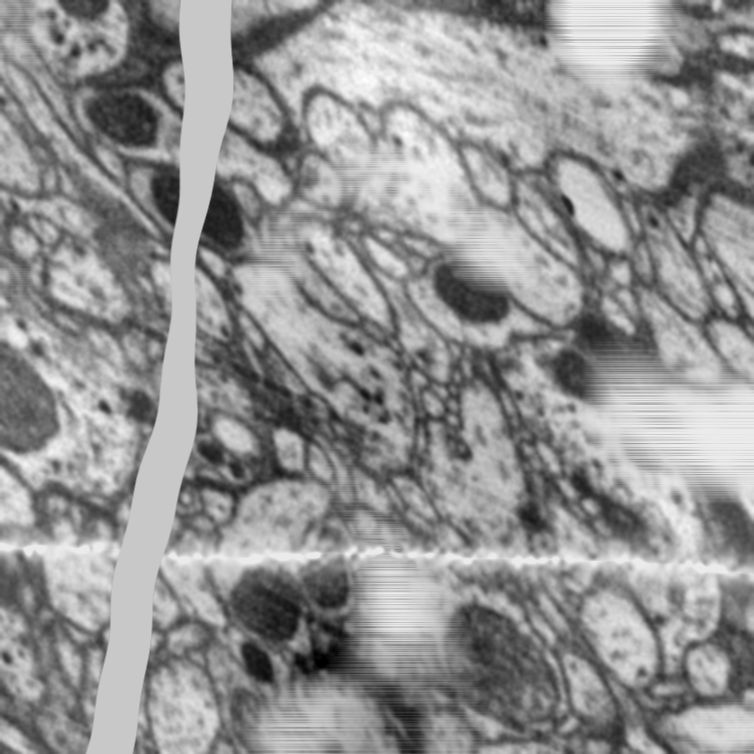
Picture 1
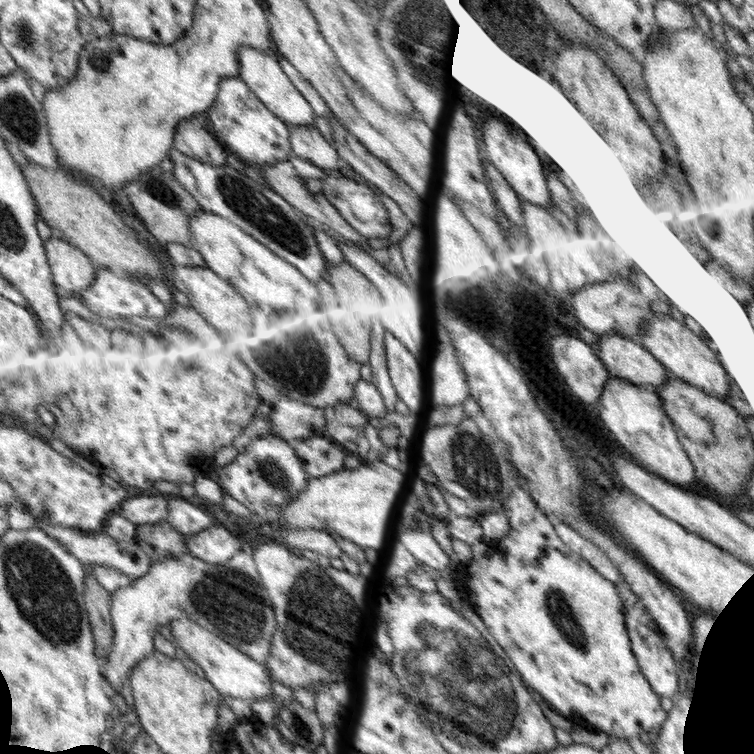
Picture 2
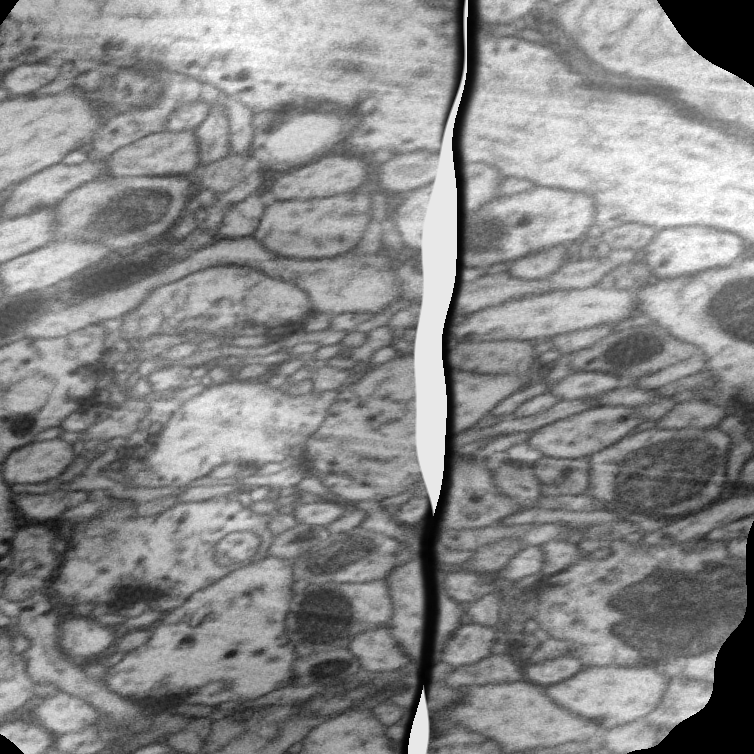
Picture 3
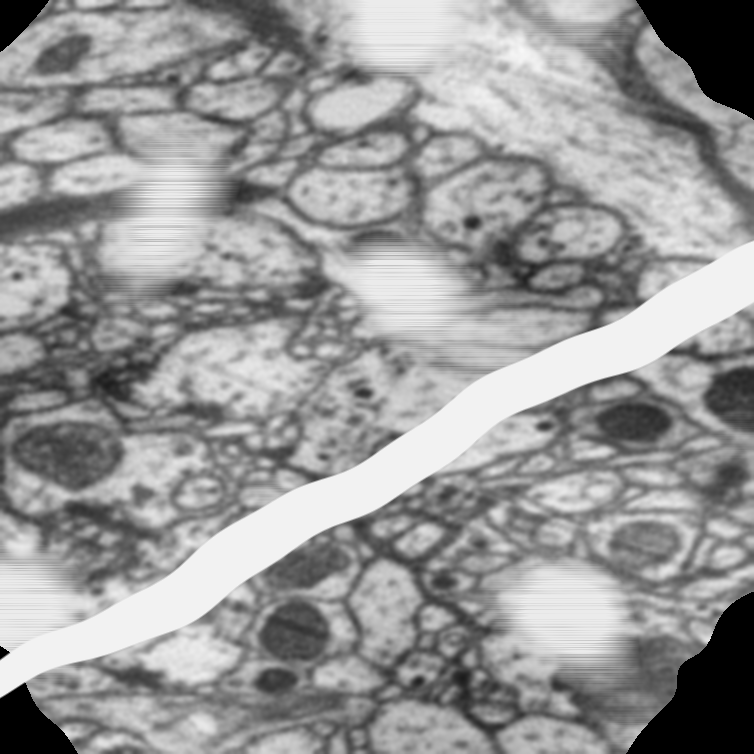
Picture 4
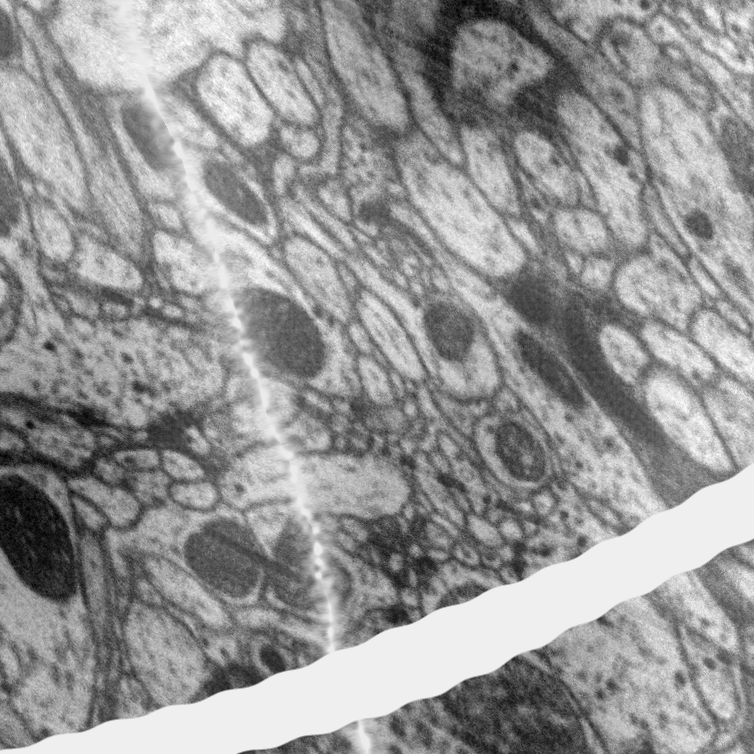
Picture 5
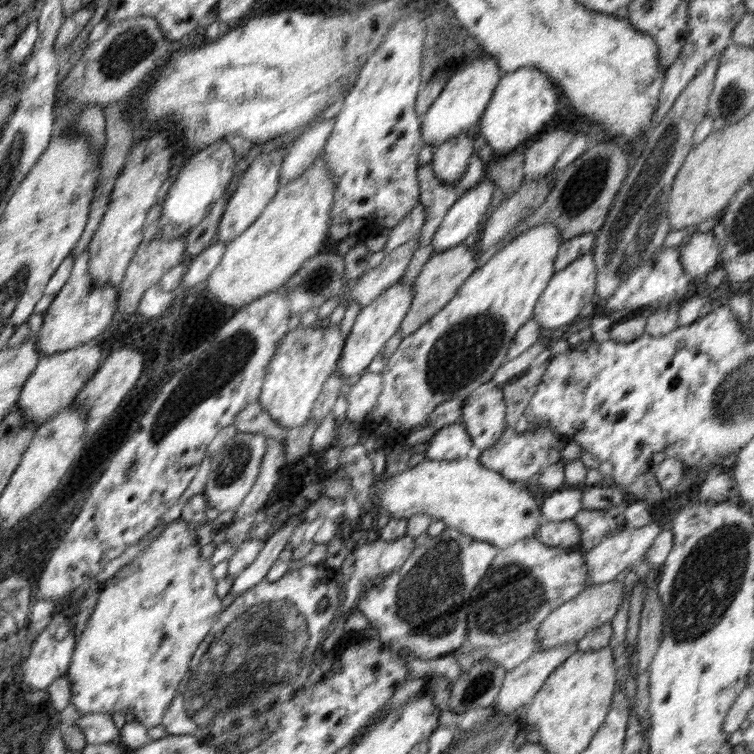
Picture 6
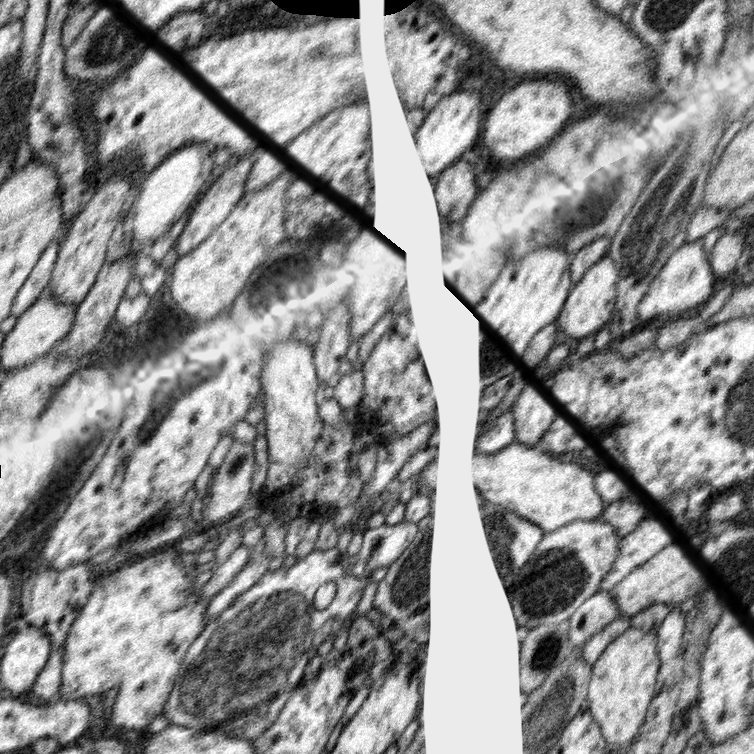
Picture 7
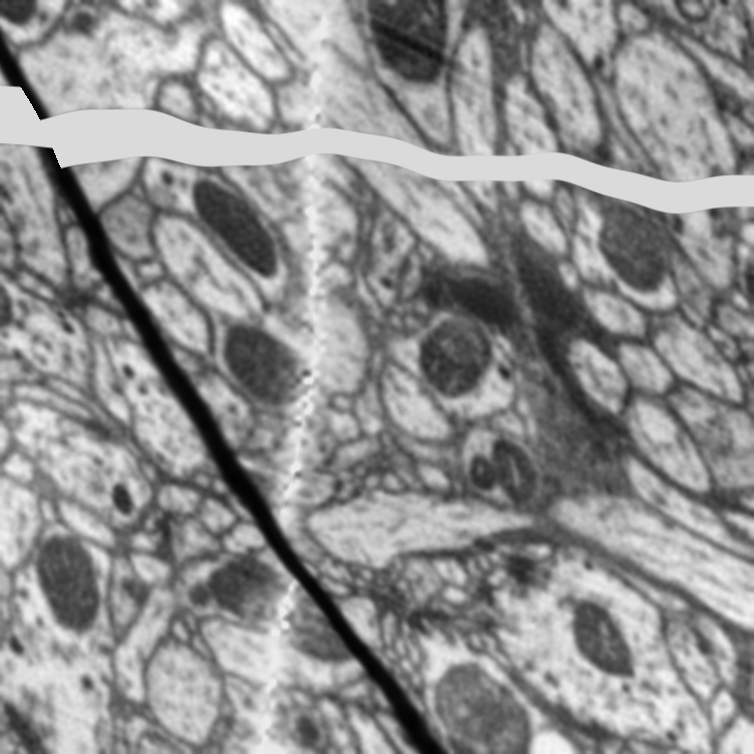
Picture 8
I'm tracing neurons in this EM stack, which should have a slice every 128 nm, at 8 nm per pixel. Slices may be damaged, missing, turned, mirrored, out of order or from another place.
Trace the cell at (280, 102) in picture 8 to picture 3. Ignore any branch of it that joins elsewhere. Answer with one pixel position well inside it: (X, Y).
(540, 266)

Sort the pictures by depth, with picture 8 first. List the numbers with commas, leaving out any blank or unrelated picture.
8, 2, 5, 6, 7, 1, 4, 3

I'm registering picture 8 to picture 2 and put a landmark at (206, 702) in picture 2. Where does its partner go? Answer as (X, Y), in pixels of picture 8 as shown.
(214, 684)

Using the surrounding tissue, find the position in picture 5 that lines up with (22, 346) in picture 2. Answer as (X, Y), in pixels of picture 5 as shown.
(12, 317)

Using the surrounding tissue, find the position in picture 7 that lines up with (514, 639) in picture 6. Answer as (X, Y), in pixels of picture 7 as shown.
(570, 616)

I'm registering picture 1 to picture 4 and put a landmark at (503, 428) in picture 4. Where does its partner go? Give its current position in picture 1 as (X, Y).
(292, 315)

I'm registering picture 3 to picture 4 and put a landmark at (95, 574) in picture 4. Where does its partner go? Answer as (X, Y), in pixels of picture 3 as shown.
(145, 644)

